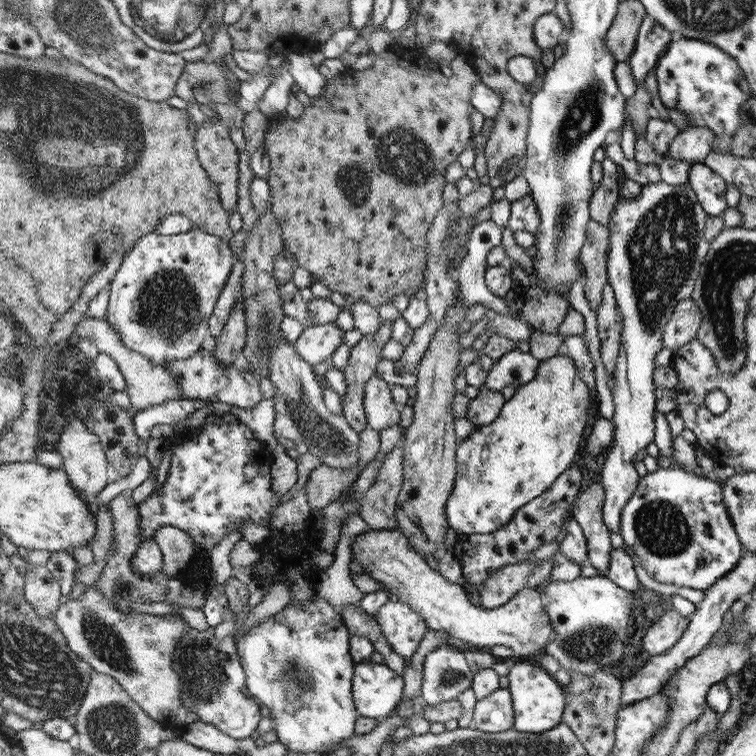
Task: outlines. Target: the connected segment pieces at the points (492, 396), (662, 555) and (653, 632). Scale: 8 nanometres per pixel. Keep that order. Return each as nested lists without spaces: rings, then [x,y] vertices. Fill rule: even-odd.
[[[481,387],[477,396],[470,401],[466,417],[474,424],[475,429],[488,426],[497,419],[504,404],[501,391]]]
[[[663,463],[655,472],[639,479],[639,486],[621,514],[621,532],[627,548],[634,550],[642,568],[649,576],[676,587],[694,588],[706,592],[742,558],[740,537],[725,507],[724,489],[716,481]]]
[[[675,608],[663,611],[644,636],[642,646],[646,653],[657,656],[671,650],[688,629],[689,618],[683,617]]]

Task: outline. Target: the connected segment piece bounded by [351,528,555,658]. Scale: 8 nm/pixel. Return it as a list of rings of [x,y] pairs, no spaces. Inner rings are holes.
[[[397,528],[369,529],[359,534],[354,539],[351,554],[352,559],[360,561],[367,568],[370,577],[386,586],[393,599],[409,604],[421,613],[430,629],[461,639],[469,646],[503,645],[512,648],[515,657],[523,658],[545,650],[555,640],[555,628],[543,612],[544,599],[536,588],[524,587],[506,604],[492,610],[472,605],[464,589],[428,565]]]

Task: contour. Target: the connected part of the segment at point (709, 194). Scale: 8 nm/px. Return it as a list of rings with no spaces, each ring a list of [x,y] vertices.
[[[704,163],[694,164],[690,168],[688,184],[697,194],[702,209],[708,215],[718,216],[726,208],[726,182],[724,178],[714,174],[713,170]]]

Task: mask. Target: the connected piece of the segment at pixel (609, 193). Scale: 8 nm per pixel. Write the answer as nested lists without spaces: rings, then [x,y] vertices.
[[[605,152],[605,158],[601,163],[603,180],[596,191],[593,191],[589,203],[591,220],[606,227],[608,227],[610,215],[620,198],[620,176],[616,171],[616,166],[617,164],[609,159]]]

